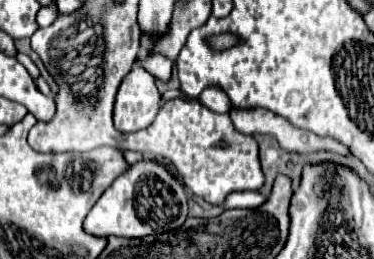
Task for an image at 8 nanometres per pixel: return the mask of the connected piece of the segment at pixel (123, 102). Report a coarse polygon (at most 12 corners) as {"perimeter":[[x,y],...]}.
{"perimeter":[[131,69],[115,99],[115,127],[145,129],[161,95],[153,75]]}

